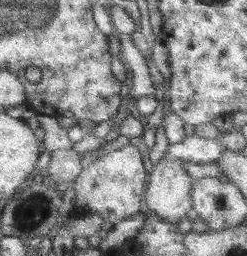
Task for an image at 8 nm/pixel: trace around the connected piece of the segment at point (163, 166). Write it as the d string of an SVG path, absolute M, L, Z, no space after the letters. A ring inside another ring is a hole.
M164 156L149 175L144 204L165 222L177 225L194 210L194 179L180 160Z

